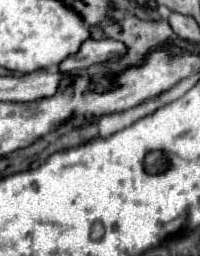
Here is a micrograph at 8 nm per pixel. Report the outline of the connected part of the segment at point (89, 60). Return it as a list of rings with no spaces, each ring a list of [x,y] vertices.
[[[88,39],[84,41],[84,45],[80,47],[80,51],[76,55],[70,55],[68,59],[64,59],[64,63],[60,63],[60,71],[86,71],[92,65],[98,63],[108,63],[108,61],[116,61],[122,55],[126,55],[128,47],[122,41],[114,41],[114,39]]]

